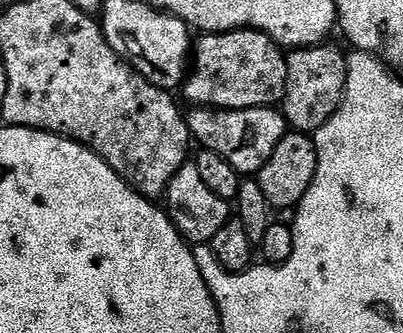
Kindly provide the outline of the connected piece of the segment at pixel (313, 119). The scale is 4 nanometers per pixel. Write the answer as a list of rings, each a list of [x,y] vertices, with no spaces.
[[[331,43],[315,48],[297,48],[287,53],[286,90],[282,101],[284,119],[297,132],[315,134],[338,110],[344,97],[348,61],[345,53],[331,48]]]

